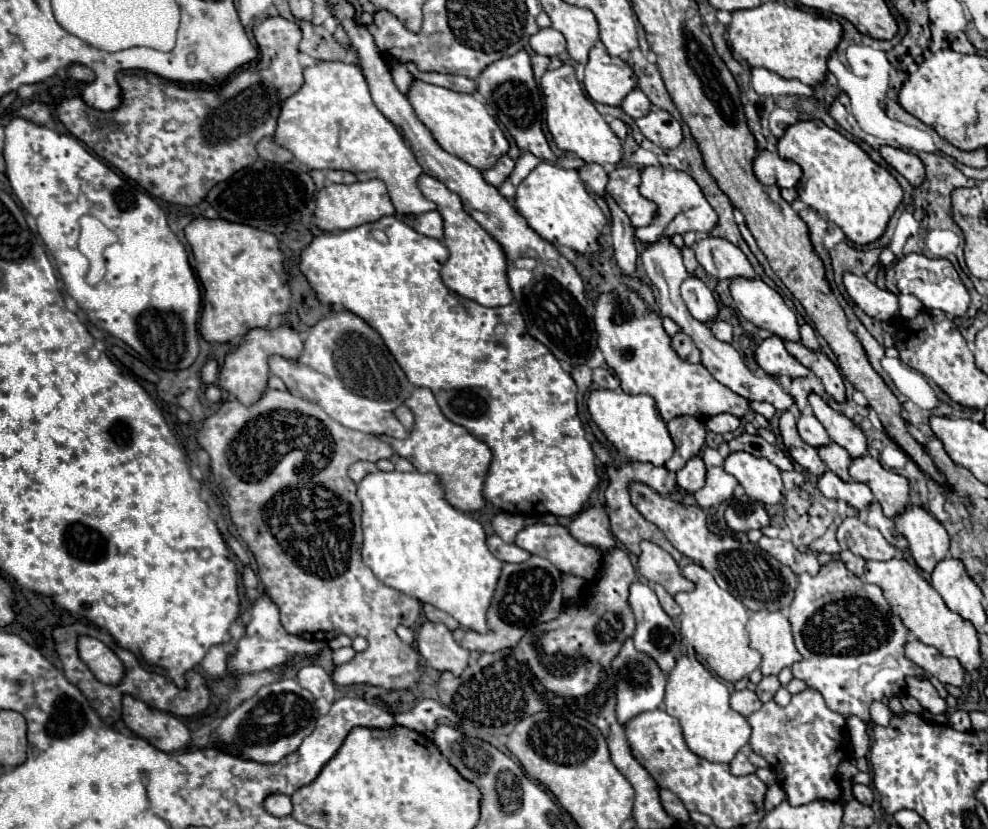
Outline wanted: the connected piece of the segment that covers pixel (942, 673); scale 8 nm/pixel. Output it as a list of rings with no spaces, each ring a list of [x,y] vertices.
[[[909,638],[905,644],[905,656],[923,668],[925,676],[935,676],[943,684],[961,686],[965,672],[955,658],[943,658],[933,646],[923,646],[919,640]]]

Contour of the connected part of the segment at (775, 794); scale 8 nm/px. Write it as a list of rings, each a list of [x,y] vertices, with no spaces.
[[[773,784],[773,786],[767,790],[767,798],[765,798],[765,806],[767,806],[767,810],[773,810],[773,808],[779,806],[785,798],[787,798],[787,796],[785,796],[783,788],[781,788],[779,784]]]

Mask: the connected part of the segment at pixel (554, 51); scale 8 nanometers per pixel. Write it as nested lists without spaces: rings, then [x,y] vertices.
[[[541,28],[535,36],[531,36],[529,44],[537,54],[543,54],[549,58],[565,52],[565,38],[553,28]]]

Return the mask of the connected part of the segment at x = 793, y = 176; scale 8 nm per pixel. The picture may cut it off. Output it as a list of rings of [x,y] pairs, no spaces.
[[[763,150],[753,160],[753,172],[759,182],[775,184],[779,188],[795,188],[801,180],[801,170],[795,162],[783,160],[769,150]]]

